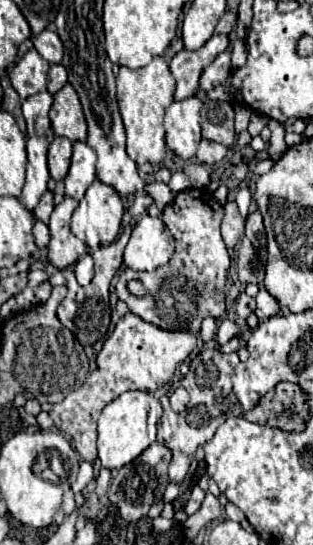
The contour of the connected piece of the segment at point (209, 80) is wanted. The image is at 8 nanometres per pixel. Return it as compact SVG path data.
M236 25L228 37L230 41L228 49L226 49L224 53L220 53L220 55L212 61L212 65L208 65L208 69L204 69L204 73L200 75L200 89L204 89L204 91L210 91L212 87L224 83L224 79L226 79L228 73L232 71L231 55L237 39Z

